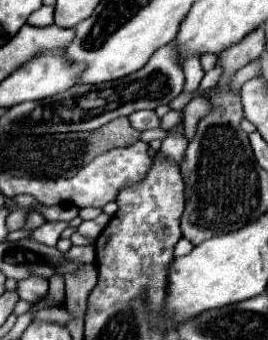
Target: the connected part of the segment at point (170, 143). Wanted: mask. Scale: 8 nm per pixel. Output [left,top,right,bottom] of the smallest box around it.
[161,135,187,165]

